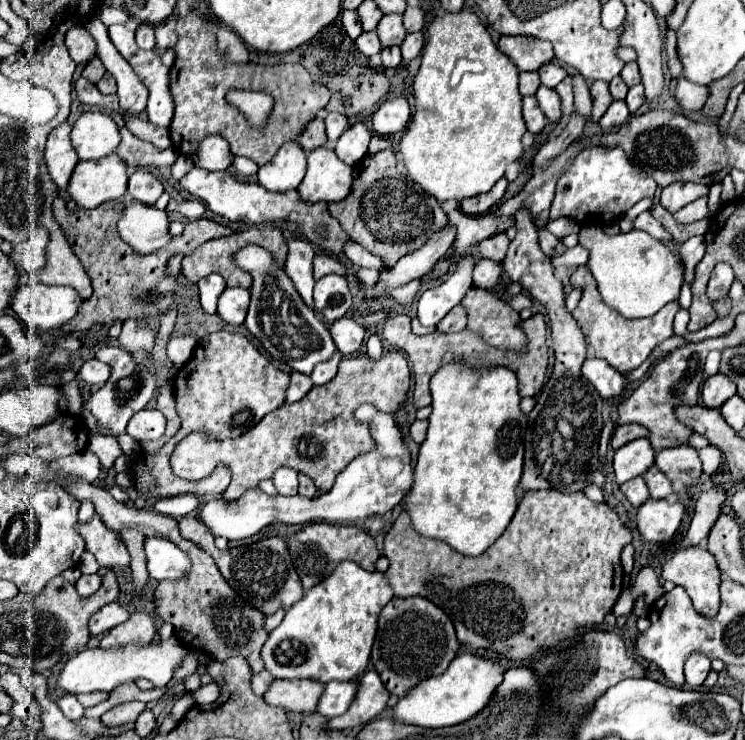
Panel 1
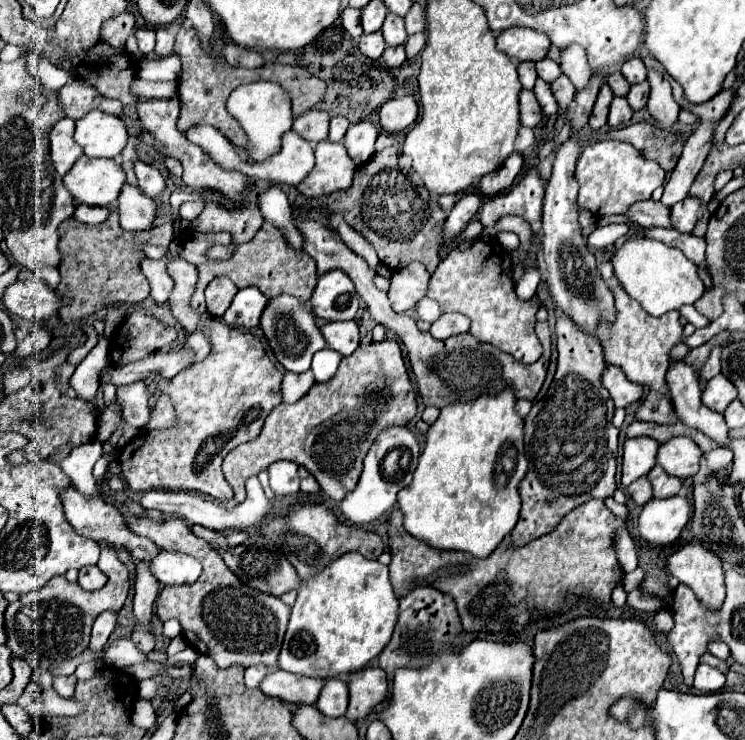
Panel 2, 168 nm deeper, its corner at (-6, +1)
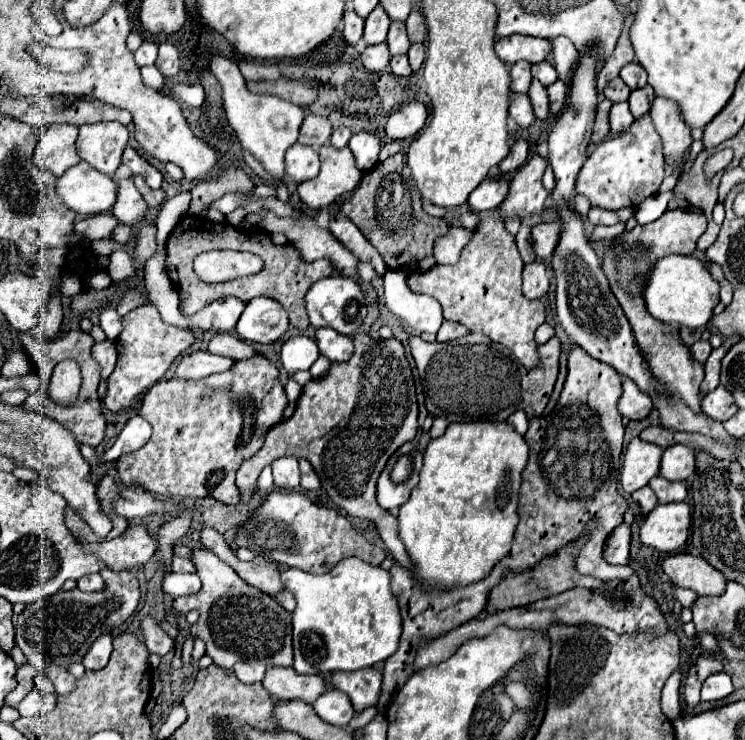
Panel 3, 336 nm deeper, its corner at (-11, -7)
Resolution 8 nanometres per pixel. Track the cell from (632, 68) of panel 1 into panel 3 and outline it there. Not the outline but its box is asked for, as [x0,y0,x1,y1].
[619,62,647,90]

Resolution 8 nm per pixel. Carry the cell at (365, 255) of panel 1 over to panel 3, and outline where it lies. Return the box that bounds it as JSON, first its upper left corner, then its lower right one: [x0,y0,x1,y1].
[327,218,387,276]

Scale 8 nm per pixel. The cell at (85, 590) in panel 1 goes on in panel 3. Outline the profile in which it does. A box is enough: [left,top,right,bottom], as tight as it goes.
[77,574,103,592]

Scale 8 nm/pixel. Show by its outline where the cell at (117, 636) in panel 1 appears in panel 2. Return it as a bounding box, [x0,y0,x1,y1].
[104,636,146,668]

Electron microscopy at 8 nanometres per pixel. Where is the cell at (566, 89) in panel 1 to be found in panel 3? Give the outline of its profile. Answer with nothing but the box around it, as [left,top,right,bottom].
[547,80,567,114]

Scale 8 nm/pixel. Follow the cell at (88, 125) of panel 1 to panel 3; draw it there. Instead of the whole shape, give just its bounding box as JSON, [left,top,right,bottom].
[77,122,127,176]

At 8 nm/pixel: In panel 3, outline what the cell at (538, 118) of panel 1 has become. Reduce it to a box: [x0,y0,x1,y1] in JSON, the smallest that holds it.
[509,94,535,128]

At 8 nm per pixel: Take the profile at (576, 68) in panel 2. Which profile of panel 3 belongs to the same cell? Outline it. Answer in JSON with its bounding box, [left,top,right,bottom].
[551,36,579,82]

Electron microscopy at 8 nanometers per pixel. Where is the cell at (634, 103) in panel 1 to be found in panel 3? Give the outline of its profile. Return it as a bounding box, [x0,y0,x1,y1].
[627,86,655,118]

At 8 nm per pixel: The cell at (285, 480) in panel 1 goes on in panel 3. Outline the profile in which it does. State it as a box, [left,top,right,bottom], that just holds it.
[271,456,299,490]

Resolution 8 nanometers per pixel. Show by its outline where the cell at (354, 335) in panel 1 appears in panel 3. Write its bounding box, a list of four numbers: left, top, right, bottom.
[315,328,353,362]

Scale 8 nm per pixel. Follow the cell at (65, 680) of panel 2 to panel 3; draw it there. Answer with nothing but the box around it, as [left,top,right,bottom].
[45,664,75,694]

